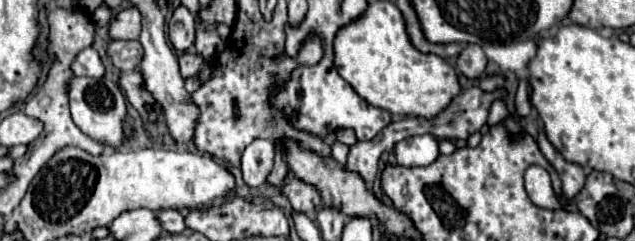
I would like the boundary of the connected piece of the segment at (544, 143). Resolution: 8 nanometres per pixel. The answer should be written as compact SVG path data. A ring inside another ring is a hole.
M539 131L537 143L539 143L541 153L547 157L547 161L553 165L553 169L559 173L559 177L563 181L563 195L569 199L569 203L575 203L575 195L581 191L581 187L585 183L583 167L565 161L563 155L549 143L549 139L545 137L545 131Z

